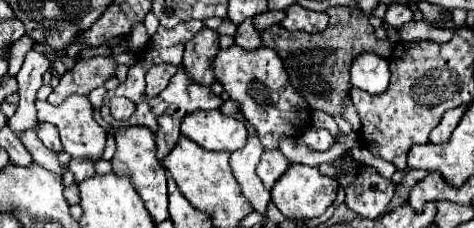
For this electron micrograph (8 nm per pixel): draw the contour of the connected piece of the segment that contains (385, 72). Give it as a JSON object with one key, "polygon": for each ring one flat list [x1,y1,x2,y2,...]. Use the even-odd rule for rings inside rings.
{"polygon":[[363,52,351,64,351,84,369,94,385,92,389,76,389,60,371,52]]}

